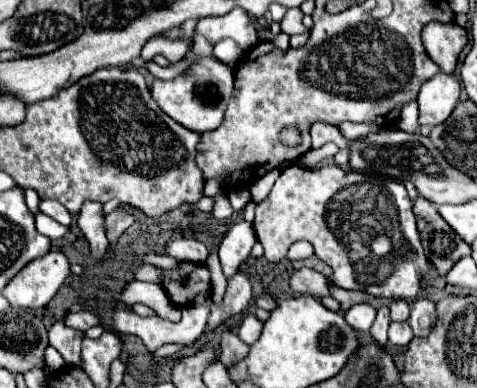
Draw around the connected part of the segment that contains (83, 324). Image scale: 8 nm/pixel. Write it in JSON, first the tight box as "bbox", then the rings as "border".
{"bbox":[64,309,98,331],"border":[[[74,309],[74,311],[68,311],[64,315],[64,325],[72,327],[72,329],[78,329],[78,331],[86,331],[94,325],[98,325],[98,317],[90,311],[84,311],[84,309]]]}

